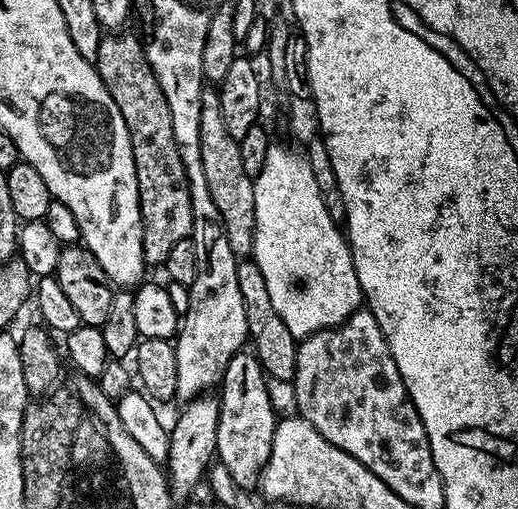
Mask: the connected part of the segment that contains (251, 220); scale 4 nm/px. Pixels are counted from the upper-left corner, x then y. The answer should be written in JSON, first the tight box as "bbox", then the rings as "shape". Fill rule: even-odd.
{"bbox":[199,89,255,257],"shape":[[[206,89],[201,95],[199,109],[199,153],[203,153],[207,189],[211,189],[211,201],[215,201],[215,209],[219,209],[219,214],[223,216],[223,229],[227,233],[227,242],[231,244],[231,253],[238,257],[249,257],[255,245],[255,189],[254,176],[251,171],[249,175],[245,168],[241,147],[239,140],[227,133],[217,91]]]}

